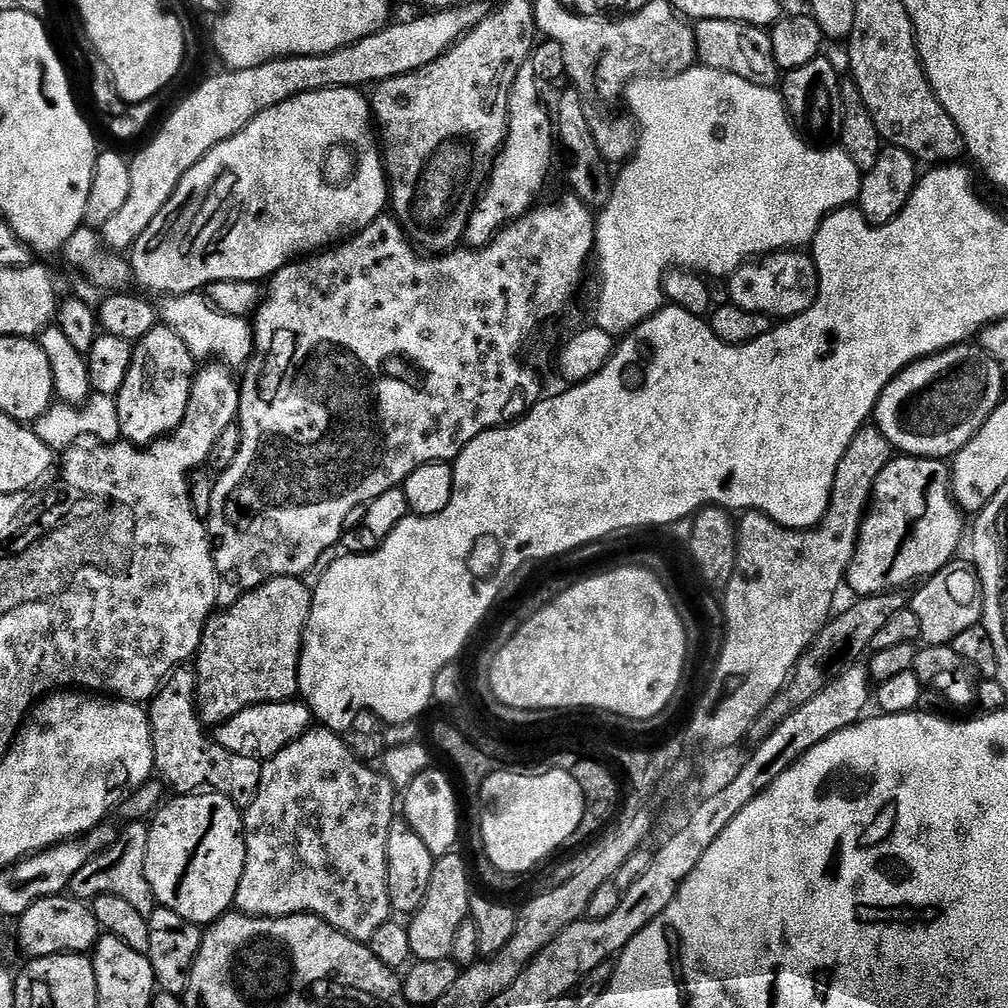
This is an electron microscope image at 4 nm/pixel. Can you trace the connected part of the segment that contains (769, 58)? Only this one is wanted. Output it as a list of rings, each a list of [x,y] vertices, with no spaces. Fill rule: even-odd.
[[[701,20],[695,25],[694,35],[696,54],[703,67],[729,72],[763,88],[772,88],[781,79],[781,69],[774,62],[771,35],[763,27],[736,21]]]

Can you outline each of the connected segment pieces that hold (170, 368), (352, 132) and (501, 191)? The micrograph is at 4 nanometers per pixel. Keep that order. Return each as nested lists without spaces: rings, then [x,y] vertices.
[[[157,326],[140,340],[132,349],[130,370],[122,390],[114,398],[116,420],[125,441],[137,446],[147,446],[164,436],[170,435],[182,422],[186,406],[190,402],[192,378],[197,371],[197,361],[182,343],[174,330]]]
[[[331,88],[307,92],[301,96],[290,98],[270,110],[260,112],[250,123],[243,128],[234,138],[216,144],[186,175],[178,182],[174,194],[158,210],[158,218],[142,230],[136,239],[136,244],[130,249],[130,267],[135,283],[149,288],[152,292],[181,296],[187,292],[200,292],[207,289],[208,285],[223,280],[255,280],[267,281],[278,270],[293,263],[297,258],[307,257],[309,254],[319,253],[345,238],[362,231],[375,220],[385,215],[390,204],[388,195],[388,173],[384,171],[384,158],[381,145],[378,143],[377,133],[374,131],[374,117],[369,97],[363,91],[355,88]]]
[[[532,66],[522,67],[508,91],[508,133],[472,208],[462,241],[465,249],[485,248],[506,225],[537,207],[552,172],[552,144],[554,146],[553,117],[540,101],[540,80]]]

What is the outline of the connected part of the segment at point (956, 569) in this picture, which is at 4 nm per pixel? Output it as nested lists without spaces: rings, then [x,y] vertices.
[[[953,562],[947,568],[943,568],[941,572],[936,572],[933,576],[928,577],[915,589],[916,593],[911,593],[910,609],[917,616],[918,626],[920,627],[920,640],[928,646],[948,646],[951,645],[954,638],[958,638],[958,634],[962,634],[962,630],[970,630],[977,627],[981,623],[984,615],[984,590],[981,587],[980,578],[976,573],[976,569],[967,563],[959,564]]]

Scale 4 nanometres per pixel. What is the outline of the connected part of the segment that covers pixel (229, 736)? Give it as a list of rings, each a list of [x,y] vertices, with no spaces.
[[[293,698],[291,700],[283,700],[281,704],[259,704],[234,714],[234,718],[230,718],[226,723],[219,725],[215,729],[214,739],[216,743],[222,745],[230,754],[238,754],[242,758],[263,762],[272,759],[274,754],[278,754],[283,748],[293,744],[295,740],[309,731],[313,724],[314,717],[312,711],[308,709],[308,705],[299,699]]]

